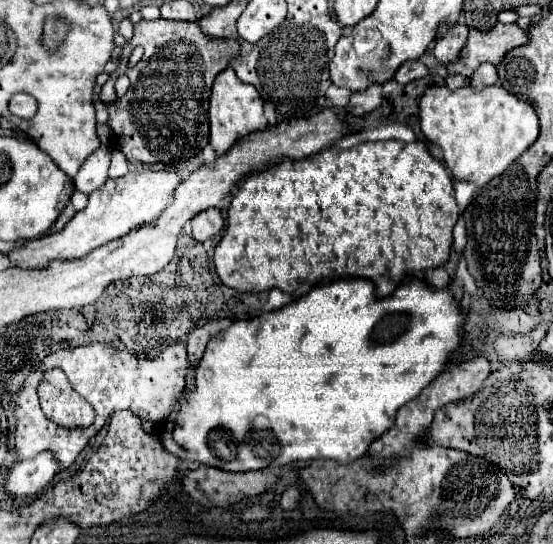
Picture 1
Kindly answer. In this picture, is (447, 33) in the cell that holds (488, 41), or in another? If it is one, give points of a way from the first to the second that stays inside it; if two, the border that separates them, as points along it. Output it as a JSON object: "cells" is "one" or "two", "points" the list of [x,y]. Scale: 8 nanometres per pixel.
{"cells":"two","points":[[445,69],[451,63],[458,61],[460,52],[464,49],[464,46],[466,45],[470,28]]}

